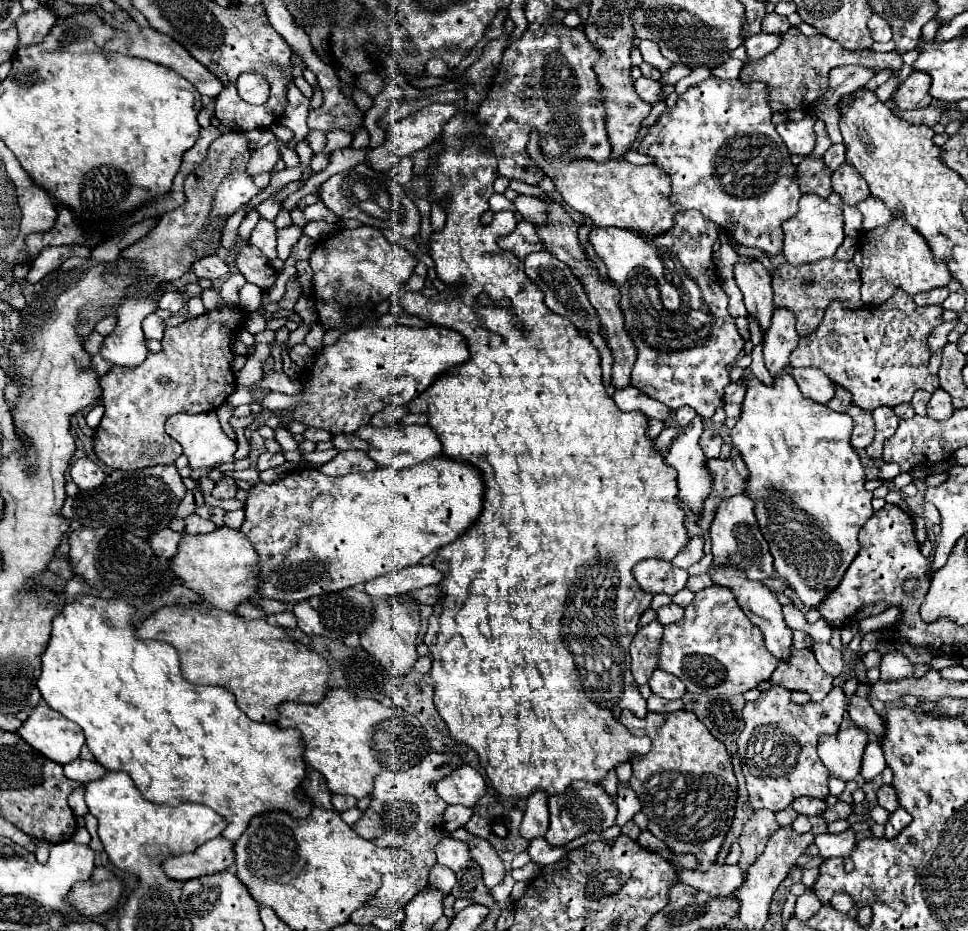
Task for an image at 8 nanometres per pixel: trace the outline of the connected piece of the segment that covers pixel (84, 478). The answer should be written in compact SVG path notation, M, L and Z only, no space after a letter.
M75 458L69 468L69 474L81 490L93 490L105 480L105 470L89 458Z

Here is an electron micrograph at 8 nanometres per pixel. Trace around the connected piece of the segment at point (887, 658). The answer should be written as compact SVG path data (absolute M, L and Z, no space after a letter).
M887 652L883 654L881 660L881 680L901 680L901 678L911 678L913 670L917 664L913 664L905 654L901 652Z

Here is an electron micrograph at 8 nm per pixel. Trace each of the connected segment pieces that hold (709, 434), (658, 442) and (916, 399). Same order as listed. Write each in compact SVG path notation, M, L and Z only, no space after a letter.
M705 428L701 438L699 438L699 444L701 444L701 448L703 448L707 458L719 458L719 450L721 450L723 440L721 440L721 436L715 430Z
M667 426L667 428L665 428L665 430L655 438L655 448L657 448L659 452L669 450L669 446L671 446L671 442L677 438L677 434L679 434L679 430L677 430L677 428Z
M917 390L917 392L915 392L915 396L913 396L913 400L911 400L911 406L913 406L915 414L919 414L919 416L925 416L925 414L927 414L925 406L927 406L929 398L931 398L931 392L925 392L925 390Z

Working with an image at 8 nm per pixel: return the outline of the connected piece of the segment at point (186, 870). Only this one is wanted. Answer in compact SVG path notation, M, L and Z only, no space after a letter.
M221 836L207 840L195 852L171 856L163 862L163 872L175 880L191 880L203 874L227 870L233 864L233 844Z

